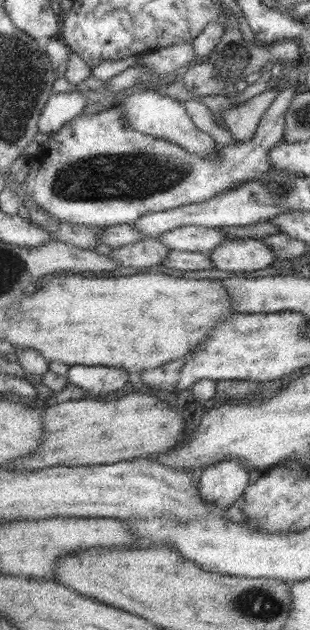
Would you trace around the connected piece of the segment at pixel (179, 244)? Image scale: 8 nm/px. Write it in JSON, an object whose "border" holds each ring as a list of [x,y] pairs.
{"border":[[[182,226],[164,231],[156,239],[170,250],[208,252],[227,237],[219,227]]]}

